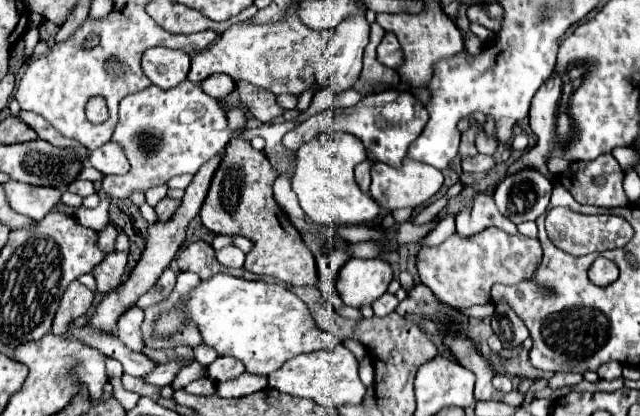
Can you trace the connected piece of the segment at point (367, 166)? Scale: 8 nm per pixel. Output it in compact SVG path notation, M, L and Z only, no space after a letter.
M363 160L357 168L355 168L355 180L359 184L359 188L363 192L369 192L369 184L371 184L371 166L373 162L371 160Z

